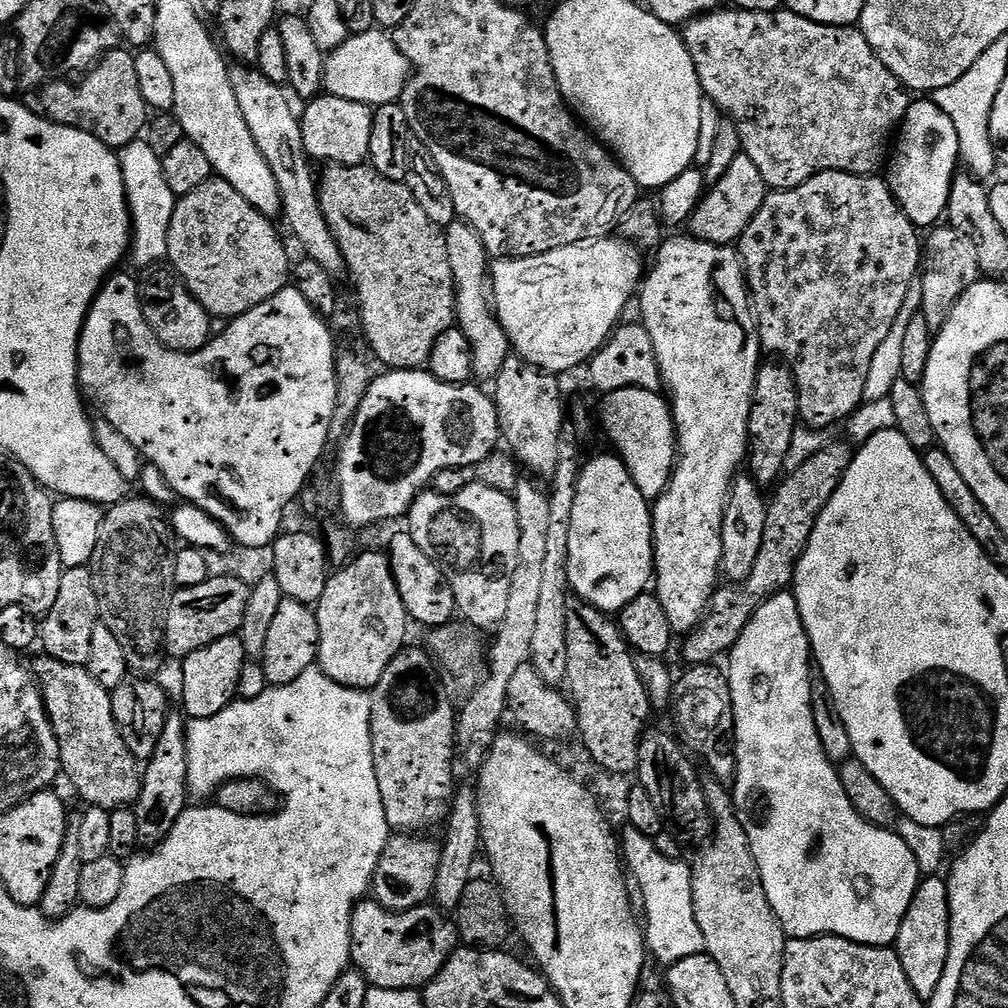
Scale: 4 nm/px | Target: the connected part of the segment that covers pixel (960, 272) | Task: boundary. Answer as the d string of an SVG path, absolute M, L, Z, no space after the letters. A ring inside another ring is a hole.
M947 226L933 227L927 233L922 244L922 264L924 269L918 276L918 283L922 286L920 312L933 330L939 330L946 318L950 318L950 310L954 310L962 294L966 294L970 286L982 279L982 273L978 258L974 258L974 250L957 232Z

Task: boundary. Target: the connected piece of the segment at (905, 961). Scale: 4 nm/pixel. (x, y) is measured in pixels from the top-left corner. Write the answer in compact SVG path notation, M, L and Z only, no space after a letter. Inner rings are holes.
M939 875L924 876L921 879L910 902L910 910L906 910L906 918L902 918L902 926L898 930L894 947L902 962L902 970L906 970L906 978L910 978L910 986L914 986L914 994L918 994L918 998L925 1002L932 1000L938 990L938 982L942 982L942 974L946 970L950 954L947 879Z

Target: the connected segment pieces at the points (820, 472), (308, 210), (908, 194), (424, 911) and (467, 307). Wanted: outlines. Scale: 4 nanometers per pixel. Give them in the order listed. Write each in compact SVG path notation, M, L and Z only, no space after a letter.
M828 442L775 485L776 497L771 497L768 506L766 530L762 533L762 550L758 550L754 570L750 570L750 578L744 580L739 590L720 586L712 593L712 600L700 621L700 627L685 639L688 640L684 644L685 665L711 664L719 661L720 655L723 657L731 653L738 638L742 638L742 630L746 630L750 618L761 605L777 593L792 588L792 580L796 577L796 563L800 561L810 542L816 519L820 517L822 510L826 510L826 502L834 498L834 490L838 490L840 480L852 461L853 449L847 443L844 444Z
M252 66L233 67L228 77L234 86L234 98L238 98L238 110L242 110L242 118L262 158L266 158L266 166L270 166L278 182L282 220L288 223L293 238L304 247L303 255L307 259L318 262L326 274L334 278L340 278L340 275L343 277L346 269L342 250L322 214L318 180L314 172L312 176L314 164L304 149L300 116L292 113L293 101L289 93L281 85L270 82L270 78Z
M913 99L895 137L894 151L886 168L886 179L901 210L917 229L931 229L945 219L950 186L952 179L958 175L960 163L958 130L954 130L954 122L950 122L948 115L942 114L935 99Z
M365 898L357 904L352 912L352 953L351 963L355 971L364 975L373 988L382 990L420 990L431 982L446 966L450 954L457 947L458 933L456 925L440 908L421 906L405 912L391 912L376 903L375 899Z
M463 222L450 225L444 237L456 287L455 327L460 328L462 334L466 334L466 342L470 342L473 377L494 378L508 361L512 343L508 340L506 330L502 330L502 322L497 318L492 302L492 274L488 251L486 246L482 246L482 238L478 238L475 230Z

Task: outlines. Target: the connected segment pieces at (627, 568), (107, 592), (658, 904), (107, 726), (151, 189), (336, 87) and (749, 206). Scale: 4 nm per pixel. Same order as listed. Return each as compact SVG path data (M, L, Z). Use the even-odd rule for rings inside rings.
M596 456L580 469L574 514L570 514L568 586L600 612L618 614L654 580L654 541L650 502L634 486L619 456Z
M129 498L121 504L113 504L105 511L102 530L98 534L98 546L92 555L92 581L94 594L98 594L100 623L106 625L110 634L118 638L126 654L126 662L133 673L149 678L166 661L164 631L172 596L177 592L174 582L174 562L178 551L178 540L173 533L169 517L152 500Z
M631 826L625 827L624 836L622 832L622 860L634 884L636 879L640 896L644 899L642 916L646 921L646 948L651 959L653 956L663 966L671 966L682 962L682 958L701 955L705 946L702 930L698 930L698 922L694 918L691 867L684 860L662 858L655 839L638 834L638 830Z
M37 655L36 661L31 661L30 671L36 677L40 693L44 699L44 708L52 723L54 734L60 747L60 766L63 775L68 775L70 783L76 787L76 792L85 801L85 805L93 808L104 808L112 812L115 808L135 805L142 790L142 764L130 754L126 742L122 742L122 734L116 725L112 709L112 693L106 691L88 673L87 667L79 664L58 662L53 656Z
M143 138L119 149L117 156L132 218L133 239L130 245L130 258L138 268L159 265L168 256L167 235L178 198L167 185L166 176L162 171L162 158L154 153Z
M373 30L349 35L342 46L327 53L324 62L324 92L334 98L362 102L369 106L394 104L408 84L410 65L387 31Z
M741 154L735 158L717 184L705 191L690 221L691 235L697 240L705 240L711 244L735 245L746 226L750 226L754 214L758 214L769 191L758 166L754 166L754 162L750 162L748 156Z

